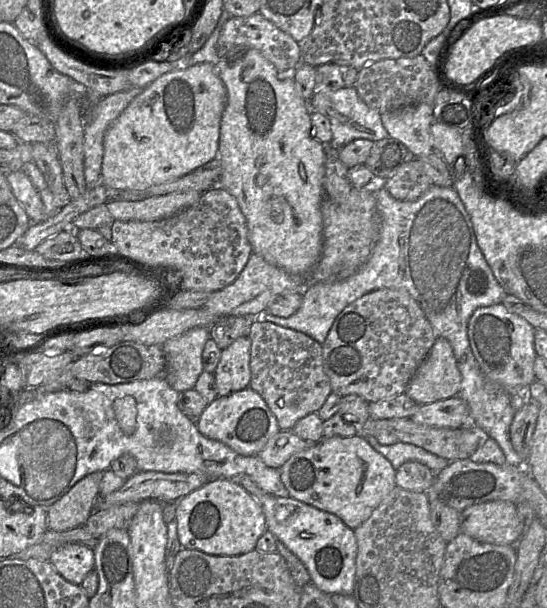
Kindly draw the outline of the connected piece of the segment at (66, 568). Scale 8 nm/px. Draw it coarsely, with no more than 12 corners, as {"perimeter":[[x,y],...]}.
{"perimeter":[[65,544],[49,561],[80,585],[94,570],[94,549]]}

